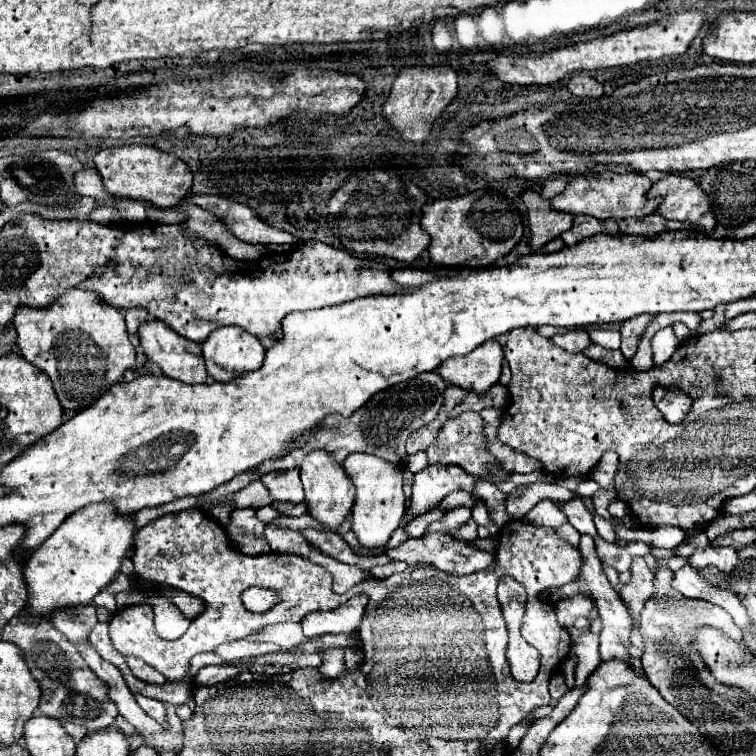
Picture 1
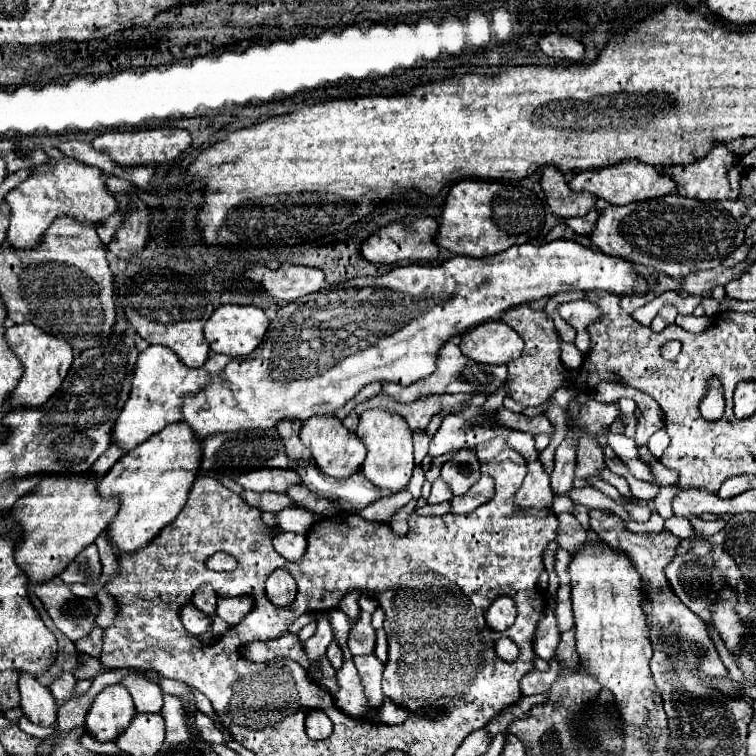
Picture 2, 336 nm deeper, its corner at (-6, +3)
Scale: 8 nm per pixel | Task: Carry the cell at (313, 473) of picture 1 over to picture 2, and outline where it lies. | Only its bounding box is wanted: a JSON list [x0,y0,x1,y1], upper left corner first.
[301,415,365,479]

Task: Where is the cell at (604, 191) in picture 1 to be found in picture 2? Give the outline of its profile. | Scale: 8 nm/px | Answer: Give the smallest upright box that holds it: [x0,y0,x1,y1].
[569,161,675,205]

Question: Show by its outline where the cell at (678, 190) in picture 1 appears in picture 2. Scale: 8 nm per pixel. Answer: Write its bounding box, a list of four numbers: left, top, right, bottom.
[669,143,741,201]

